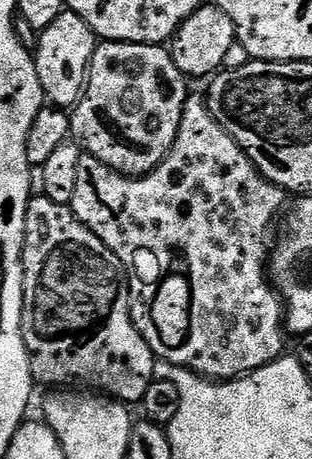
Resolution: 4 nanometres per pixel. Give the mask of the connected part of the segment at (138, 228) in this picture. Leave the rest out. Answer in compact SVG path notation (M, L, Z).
M192 94L184 104L182 122L174 146L153 172L148 173L147 176L123 176L121 172L106 166L98 158L87 154L81 155L78 162L78 187L74 189L74 198L70 207L72 213L120 259L122 266L127 270L128 286L132 289L132 321L150 346L152 353L163 363L187 368L189 372L194 372L198 376L223 382L249 376L254 370L279 360L285 355L286 309L280 293L272 287L269 273L266 271L270 264L270 253L274 247L272 223L275 222L276 215L283 210L284 199L286 199L284 189L267 180L256 169L248 153L242 150L242 146L238 146L235 138L217 122L214 114L208 109L207 99L203 95Z

